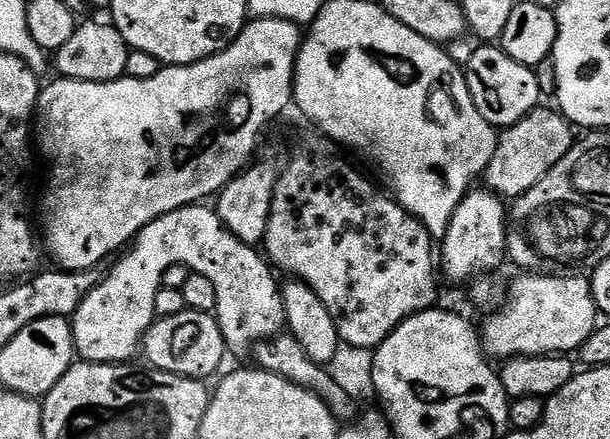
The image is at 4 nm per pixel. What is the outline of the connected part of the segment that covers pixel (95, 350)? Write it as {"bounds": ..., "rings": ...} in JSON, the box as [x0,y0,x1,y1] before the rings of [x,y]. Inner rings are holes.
{"bounds":[70,205,286,365],"rings":[[[207,205],[182,207],[157,217],[157,221],[140,229],[130,246],[111,265],[111,272],[108,275],[106,272],[100,278],[99,284],[85,296],[70,320],[71,332],[75,338],[75,354],[80,360],[127,365],[134,360],[131,358],[135,354],[140,354],[143,338],[156,320],[157,293],[162,287],[162,275],[170,266],[185,266],[192,274],[203,276],[211,282],[217,300],[213,313],[222,337],[232,352],[250,352],[262,339],[271,339],[284,330],[286,313],[283,293],[280,281],[275,280],[276,272],[272,264],[252,244],[236,238],[221,221],[218,210],[211,208],[210,211]]]}

